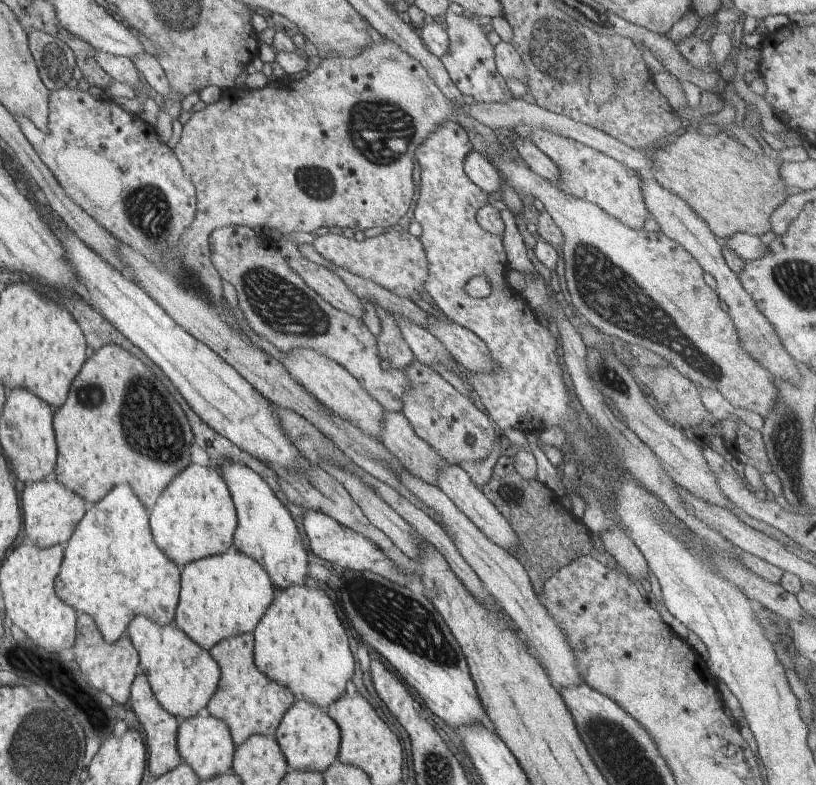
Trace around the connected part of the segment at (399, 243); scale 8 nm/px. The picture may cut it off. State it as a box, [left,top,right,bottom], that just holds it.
[313,227,429,298]

